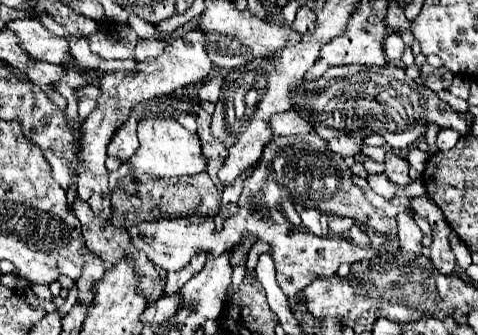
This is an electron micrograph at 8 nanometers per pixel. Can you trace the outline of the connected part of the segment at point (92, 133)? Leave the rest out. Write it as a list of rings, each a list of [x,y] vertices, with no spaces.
[[[190,31],[182,39],[172,41],[166,51],[156,57],[148,59],[144,63],[136,65],[136,71],[118,71],[118,73],[106,73],[100,81],[102,97],[96,103],[96,109],[90,113],[90,117],[82,123],[82,151],[80,151],[80,177],[78,177],[78,195],[84,199],[96,215],[108,219],[110,217],[110,193],[108,193],[108,169],[104,165],[106,161],[106,145],[112,139],[114,131],[128,119],[128,113],[138,103],[144,103],[152,97],[172,93],[174,89],[196,85],[198,81],[206,79],[212,71],[212,61],[204,49],[204,33]]]

